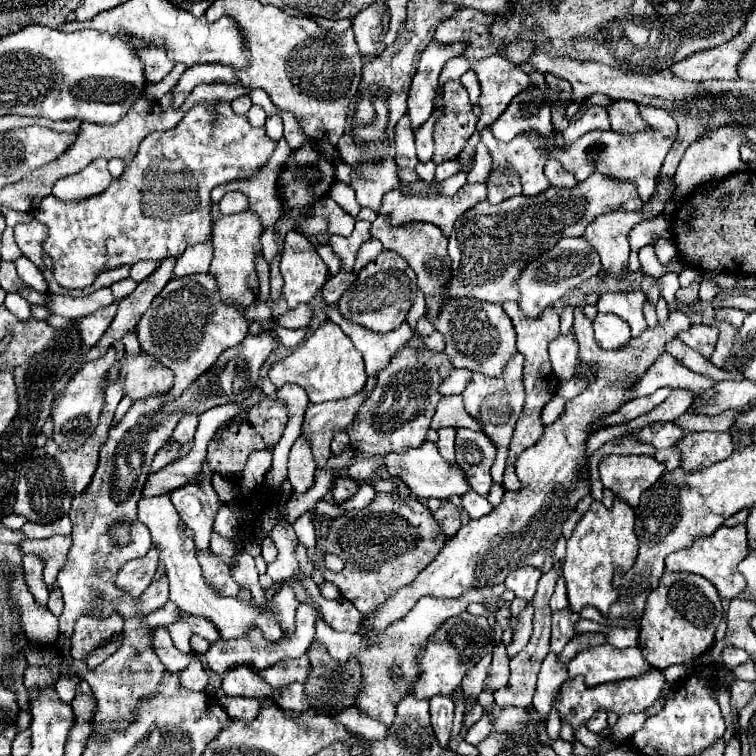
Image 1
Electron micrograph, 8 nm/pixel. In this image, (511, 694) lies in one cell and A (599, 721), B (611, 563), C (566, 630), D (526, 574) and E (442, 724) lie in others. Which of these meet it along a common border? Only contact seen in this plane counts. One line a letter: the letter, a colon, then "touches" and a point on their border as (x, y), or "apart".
A: apart
B: touches (564, 557)
C: touches (550, 631)
D: touches (536, 587)
E: apart

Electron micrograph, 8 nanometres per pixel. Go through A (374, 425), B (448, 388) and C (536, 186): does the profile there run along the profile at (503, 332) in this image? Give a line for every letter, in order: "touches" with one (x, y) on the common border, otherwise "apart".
A: touches (448, 358)
B: touches (463, 368)
C: apart

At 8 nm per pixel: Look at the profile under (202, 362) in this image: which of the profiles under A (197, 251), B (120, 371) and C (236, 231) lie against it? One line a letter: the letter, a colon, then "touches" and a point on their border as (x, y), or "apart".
A: touches (189, 274)
B: touches (163, 366)
C: touches (220, 296)

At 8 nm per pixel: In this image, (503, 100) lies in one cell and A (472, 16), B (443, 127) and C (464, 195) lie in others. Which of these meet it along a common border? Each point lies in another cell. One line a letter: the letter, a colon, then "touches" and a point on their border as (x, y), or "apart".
A: touches (479, 59)
B: touches (450, 79)
C: apart

